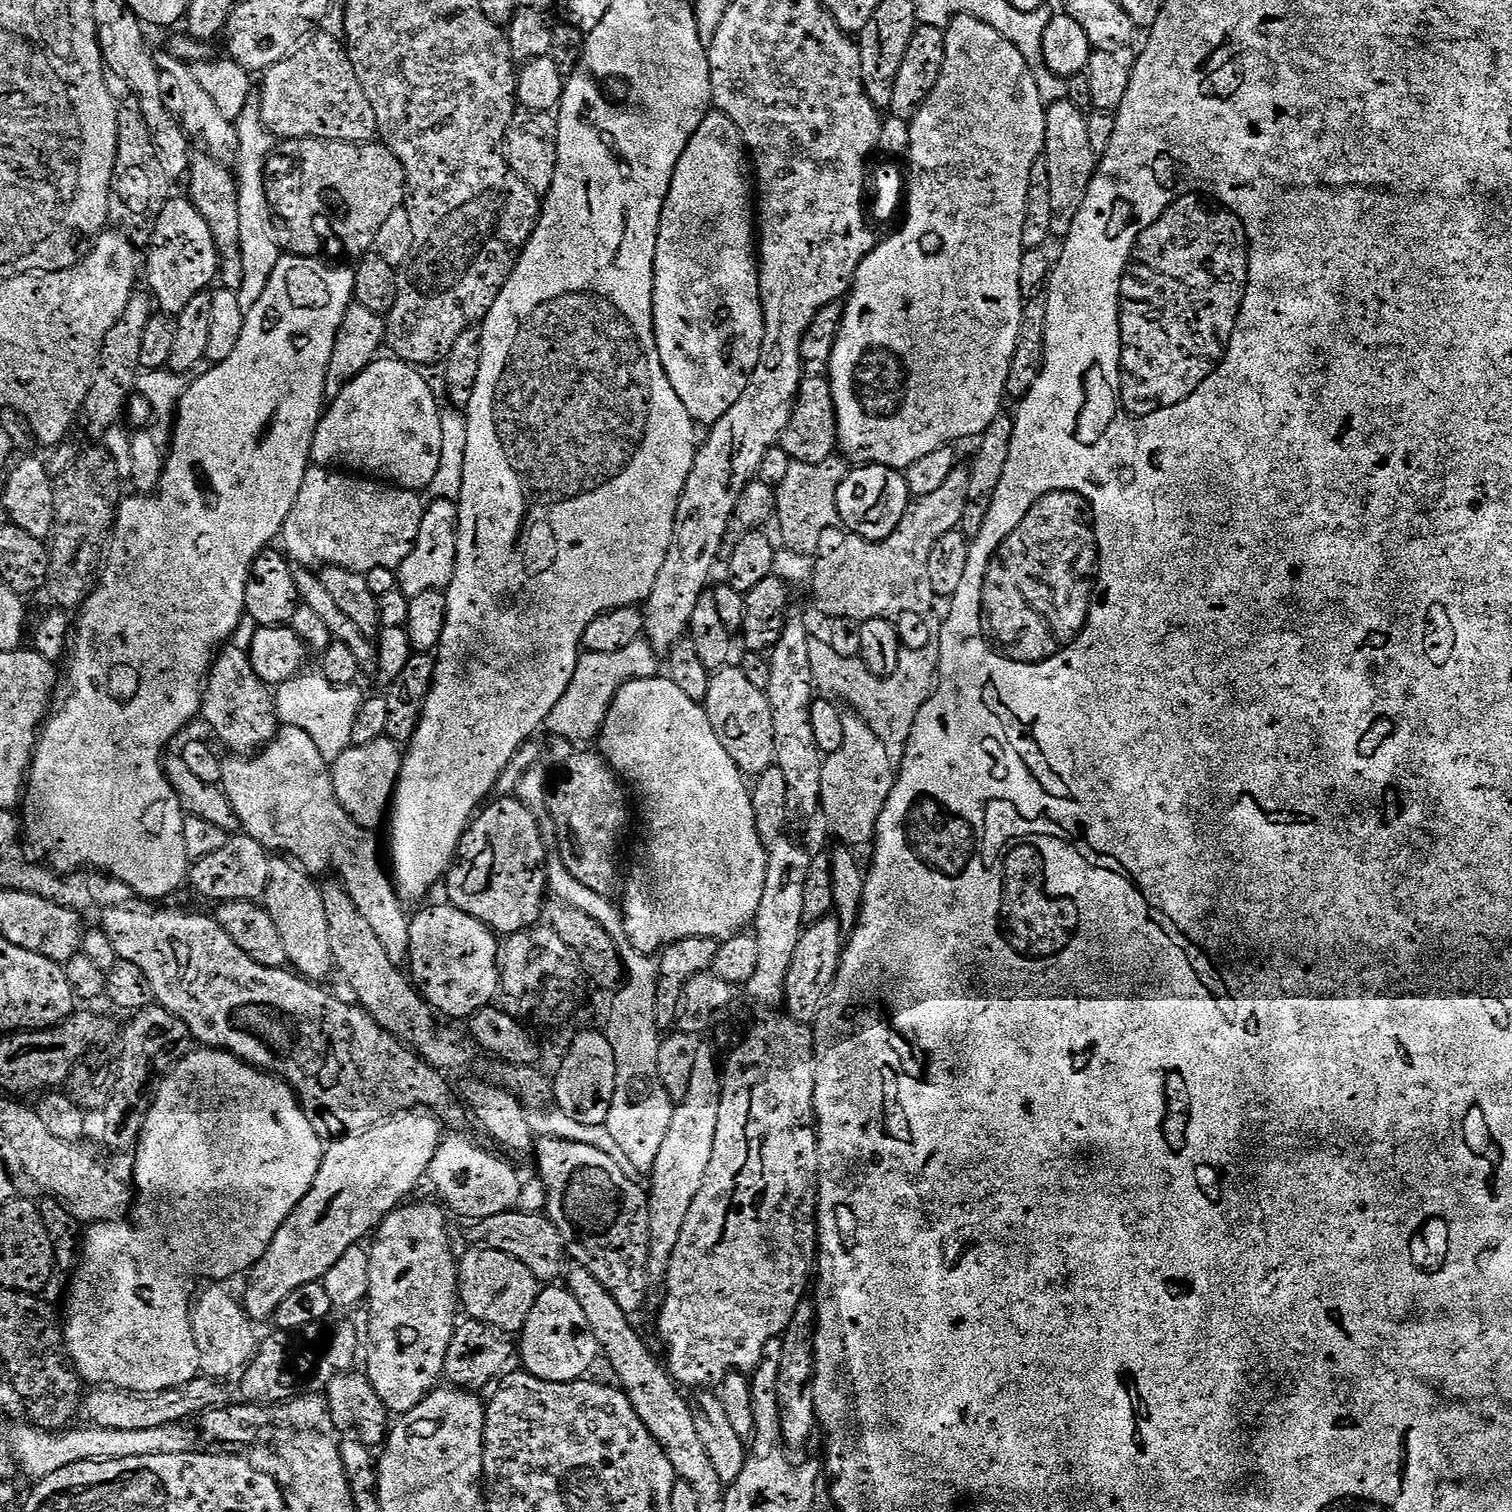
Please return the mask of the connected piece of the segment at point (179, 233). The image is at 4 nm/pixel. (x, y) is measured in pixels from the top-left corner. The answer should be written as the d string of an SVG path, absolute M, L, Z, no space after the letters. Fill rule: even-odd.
M171 198L165 202L156 218L154 234L148 253L148 284L155 303L168 312L179 314L207 284L217 279L222 267L220 251L216 249L214 234L208 220L192 205L191 199Z

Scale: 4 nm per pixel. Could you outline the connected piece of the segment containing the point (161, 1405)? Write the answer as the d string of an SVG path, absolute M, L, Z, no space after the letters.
M197 1376L188 1385L188 1388L183 1389L168 1389L164 1392L153 1394L137 1394L121 1392L119 1389L98 1388L94 1393L91 1392L85 1397L84 1414L88 1416L89 1420L95 1427L104 1429L120 1429L120 1430L148 1430L156 1429L158 1426L184 1422L184 1419L192 1416L199 1416L206 1409L223 1408L225 1405L231 1403L232 1396L230 1396L227 1385L215 1381L205 1376Z

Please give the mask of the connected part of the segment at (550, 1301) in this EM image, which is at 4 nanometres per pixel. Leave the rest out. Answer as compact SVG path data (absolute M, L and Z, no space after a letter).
M548 1286L541 1291L519 1340L518 1356L524 1359L523 1367L533 1376L550 1382L570 1384L573 1380L587 1377L596 1356L601 1355L586 1314L564 1286Z

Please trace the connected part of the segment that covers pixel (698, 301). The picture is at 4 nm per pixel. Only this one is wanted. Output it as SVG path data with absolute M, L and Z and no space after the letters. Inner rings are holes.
M709 111L698 126L697 132L689 140L682 158L672 175L672 185L665 199L664 212L661 215L662 231L657 242L656 252L656 294L653 298L656 318L656 341L662 354L662 362L674 390L682 398L686 410L693 420L701 425L711 426L720 419L742 398L748 389L754 370L760 365L760 355L764 349L764 302L760 298L760 270L758 267L758 240L754 235L754 188L748 185L750 180L750 160L746 155L744 137L740 135L736 123L725 112Z

